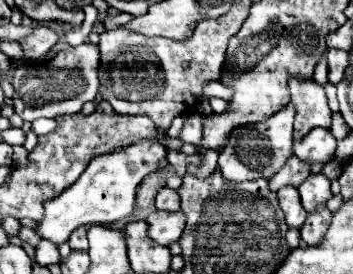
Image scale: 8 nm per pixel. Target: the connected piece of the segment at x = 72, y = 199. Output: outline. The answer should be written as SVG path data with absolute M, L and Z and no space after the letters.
M160 139L152 141L140 141L134 143L122 151L108 153L108 155L98 155L90 161L86 171L78 177L72 187L44 203L44 219L38 223L36 233L42 239L54 241L54 243L64 243L70 233L80 227L92 227L92 225L110 225L112 221L124 219L132 213L134 209L134 195L138 183L156 169L158 161L166 157L166 149Z

